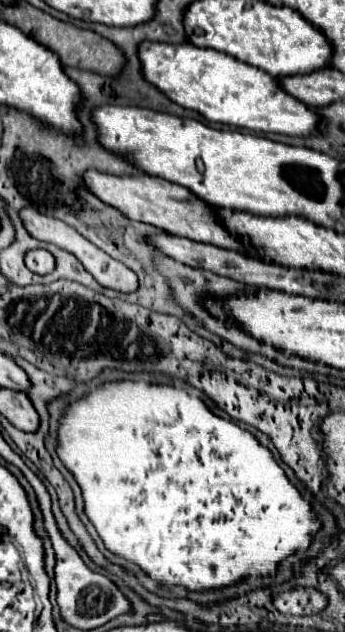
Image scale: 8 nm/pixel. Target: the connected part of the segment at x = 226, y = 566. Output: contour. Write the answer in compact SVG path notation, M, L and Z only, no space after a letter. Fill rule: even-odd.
M115 380L105 382L97 386L97 390L85 394L83 398L69 402L63 410L63 416L59 418L59 430L57 430L57 444L55 444L57 456L61 458L63 466L73 474L77 480L81 494L83 494L83 512L95 526L97 534L105 542L105 548L127 562L137 564L151 580L165 588L183 586L191 592L209 592L225 586L239 584L247 578L259 578L259 576L275 576L279 570L279 564L291 556L307 550L313 542L313 536L321 530L319 514L313 510L313 506L301 496L301 492L293 486L293 482L285 476L283 468L275 462L269 448L261 446L259 440L233 424L231 420L217 418L207 404L197 398L189 396L185 390L169 386L169 384L149 384L149 382L133 382L133 380Z

